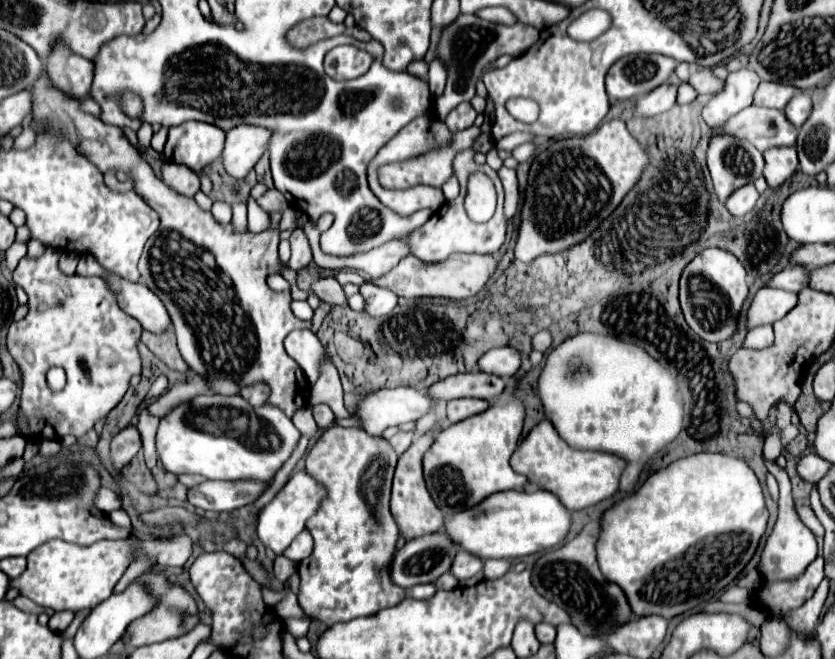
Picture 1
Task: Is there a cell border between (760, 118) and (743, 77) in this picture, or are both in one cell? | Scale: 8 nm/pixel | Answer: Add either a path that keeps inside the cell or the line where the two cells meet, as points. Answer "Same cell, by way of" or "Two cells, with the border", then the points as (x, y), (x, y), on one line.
Two cells, with the border (716, 129), (724, 126), (725, 122), (728, 122), (734, 115), (751, 107), (753, 104)

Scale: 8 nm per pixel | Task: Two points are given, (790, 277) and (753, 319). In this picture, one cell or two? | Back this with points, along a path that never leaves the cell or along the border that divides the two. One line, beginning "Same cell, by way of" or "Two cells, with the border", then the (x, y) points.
Two cells, with the border (764, 288), (781, 289), (784, 291), (791, 291), (792, 293), (798, 294)

